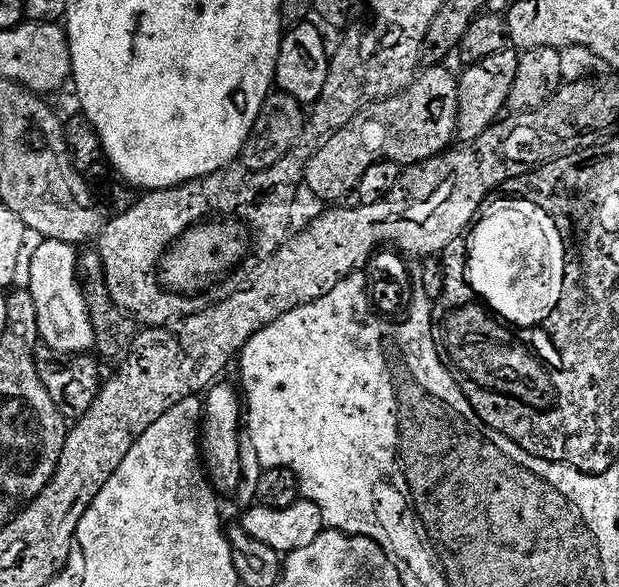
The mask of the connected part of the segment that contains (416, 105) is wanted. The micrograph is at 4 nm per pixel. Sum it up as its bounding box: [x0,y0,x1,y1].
[303,66,460,204]

